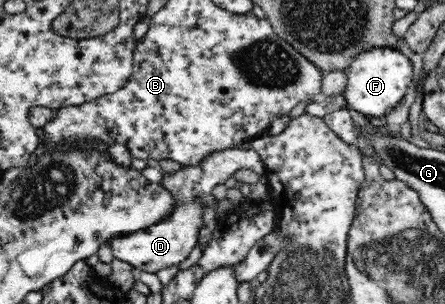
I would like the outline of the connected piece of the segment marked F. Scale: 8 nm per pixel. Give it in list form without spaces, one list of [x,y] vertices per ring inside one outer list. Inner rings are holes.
[[[397,47],[365,50],[357,54],[345,71],[348,78],[343,90],[346,106],[370,118],[388,115],[405,96],[409,84],[413,81],[413,63]]]

